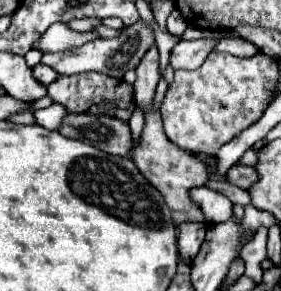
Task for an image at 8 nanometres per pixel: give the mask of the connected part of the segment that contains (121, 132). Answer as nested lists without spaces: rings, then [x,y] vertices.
[[[70,114],[60,126],[60,134],[116,156],[128,156],[134,146],[128,122],[114,120],[112,116]]]

